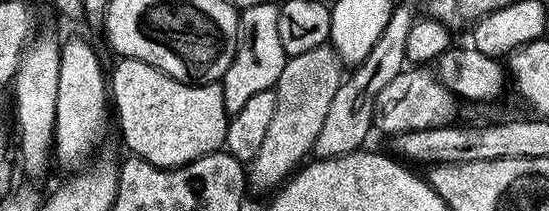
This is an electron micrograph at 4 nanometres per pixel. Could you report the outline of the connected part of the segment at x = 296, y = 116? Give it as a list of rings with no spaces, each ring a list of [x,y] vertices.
[[[329,44],[316,47],[312,51],[304,51],[304,55],[286,58],[284,71],[280,71],[278,84],[273,88],[276,95],[276,115],[272,115],[272,123],[264,135],[264,143],[260,143],[260,151],[256,151],[253,161],[248,165],[248,181],[253,188],[255,185],[258,189],[277,190],[311,156],[316,135],[320,135],[320,127],[324,127],[328,106],[332,104],[332,99],[343,80],[343,66]]]

